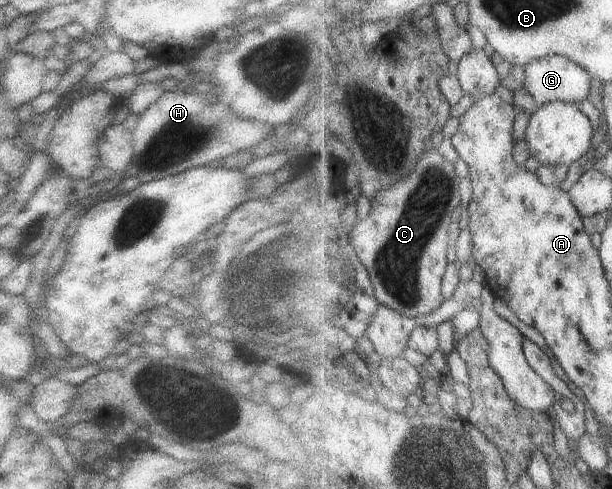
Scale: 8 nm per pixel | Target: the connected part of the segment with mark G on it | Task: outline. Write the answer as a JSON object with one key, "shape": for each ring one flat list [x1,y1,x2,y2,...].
{"shape":[[553,55,531,61,525,68,525,88,536,104,543,106,555,101,579,104,589,99,594,78,592,74,566,56]]}

